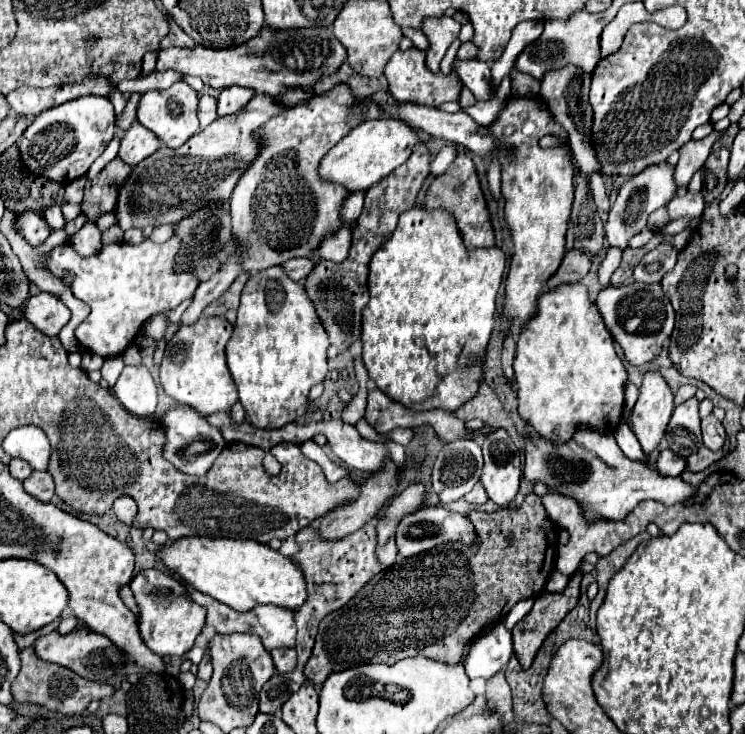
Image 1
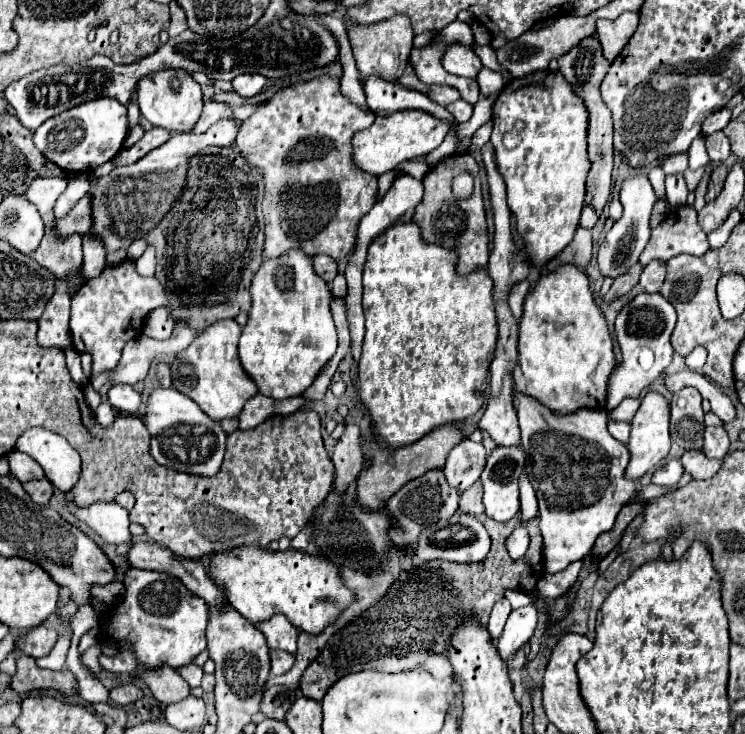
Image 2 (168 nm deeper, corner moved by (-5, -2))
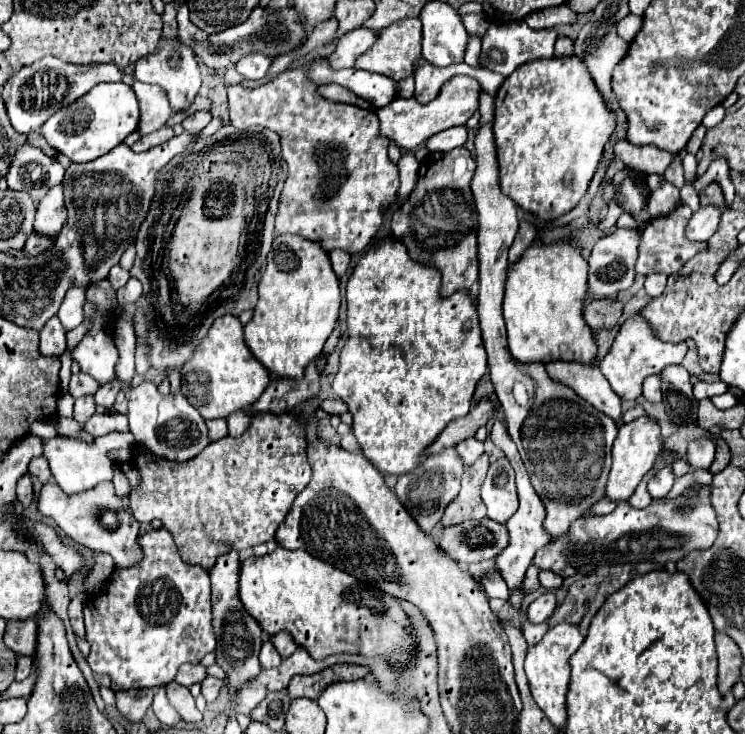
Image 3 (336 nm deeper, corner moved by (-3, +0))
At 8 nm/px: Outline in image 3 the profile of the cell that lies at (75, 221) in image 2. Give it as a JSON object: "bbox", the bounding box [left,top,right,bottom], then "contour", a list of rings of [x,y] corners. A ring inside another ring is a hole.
{"bbox":[22,234,54,256],"contour":[[[30,234],[30,238],[26,240],[22,252],[24,252],[26,256],[38,256],[38,254],[42,254],[44,250],[48,250],[52,244],[54,244],[52,238],[42,238],[40,234]]]}

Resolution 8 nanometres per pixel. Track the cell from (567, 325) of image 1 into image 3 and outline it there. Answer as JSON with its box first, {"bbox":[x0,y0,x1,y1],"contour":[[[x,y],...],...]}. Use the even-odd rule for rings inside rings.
{"bbox":[504,238,596,364],"contour":[[[534,238],[534,242],[524,250],[524,254],[506,268],[506,288],[504,288],[504,320],[508,330],[508,346],[514,358],[520,362],[550,362],[550,360],[574,360],[592,364],[596,356],[596,340],[590,328],[584,324],[582,308],[586,296],[586,274],[588,262],[580,254],[580,246],[574,240],[558,240],[544,244]]]}

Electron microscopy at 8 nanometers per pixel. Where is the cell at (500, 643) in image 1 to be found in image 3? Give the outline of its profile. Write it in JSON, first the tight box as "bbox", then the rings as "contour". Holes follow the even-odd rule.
{"bbox":[526,592,558,624],"contour":[[[546,592],[546,594],[538,596],[538,598],[528,606],[528,610],[526,610],[528,620],[534,622],[534,624],[538,624],[538,622],[546,622],[546,620],[554,614],[556,606],[558,606],[558,602],[556,602],[556,594],[554,594],[554,592]]]}

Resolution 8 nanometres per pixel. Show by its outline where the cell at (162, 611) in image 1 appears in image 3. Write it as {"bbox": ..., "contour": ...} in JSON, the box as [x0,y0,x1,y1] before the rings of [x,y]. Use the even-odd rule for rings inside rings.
{"bbox":[84,528,216,692],"contour":[[[164,528],[150,530],[140,536],[138,546],[144,558],[134,566],[116,568],[106,588],[96,596],[90,596],[84,606],[86,640],[90,642],[90,654],[86,660],[96,674],[110,676],[110,688],[114,692],[170,684],[184,662],[200,664],[200,660],[216,648],[216,638],[212,632],[208,570],[204,566],[182,562],[172,536]]]}

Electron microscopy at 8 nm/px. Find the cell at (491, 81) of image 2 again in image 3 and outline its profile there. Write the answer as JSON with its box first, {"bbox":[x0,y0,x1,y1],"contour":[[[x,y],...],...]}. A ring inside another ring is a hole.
{"bbox":[464,36,482,68],"contour":[[[468,36],[468,44],[466,44],[466,54],[464,54],[464,62],[478,68],[478,56],[480,56],[480,44],[482,38],[480,36]]]}

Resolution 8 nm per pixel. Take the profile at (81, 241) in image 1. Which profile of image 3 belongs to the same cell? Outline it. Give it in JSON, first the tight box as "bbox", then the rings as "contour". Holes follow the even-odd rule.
{"bbox":[40,316,66,356],"contour":[[[54,316],[40,330],[40,352],[44,356],[62,356],[64,350],[66,350],[66,330]]]}

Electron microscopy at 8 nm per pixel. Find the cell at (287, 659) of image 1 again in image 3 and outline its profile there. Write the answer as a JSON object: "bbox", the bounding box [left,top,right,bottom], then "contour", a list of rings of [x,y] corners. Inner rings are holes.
{"bbox":[260,638,282,668],"contour":[[[266,638],[264,644],[262,644],[262,650],[260,650],[260,664],[262,664],[264,668],[274,668],[274,666],[278,666],[280,662],[282,662],[280,654],[276,652],[274,644]]]}

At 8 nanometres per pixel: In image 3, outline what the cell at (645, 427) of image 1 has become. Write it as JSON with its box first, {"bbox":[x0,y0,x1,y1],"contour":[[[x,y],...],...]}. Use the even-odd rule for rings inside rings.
{"bbox":[606,416,662,502],"contour":[[[642,416],[634,422],[628,424],[620,424],[618,436],[614,440],[614,448],[612,448],[612,468],[610,468],[610,476],[608,476],[608,484],[606,484],[606,494],[612,502],[626,502],[636,486],[640,484],[642,476],[654,466],[656,456],[662,450],[662,438],[660,438],[660,426],[654,418],[650,416]]]}

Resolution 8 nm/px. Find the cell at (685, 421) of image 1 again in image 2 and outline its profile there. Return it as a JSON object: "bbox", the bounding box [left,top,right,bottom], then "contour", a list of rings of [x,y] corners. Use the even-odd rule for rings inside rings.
{"bbox":[670,388,704,450],"contour":[[[684,388],[672,396],[670,436],[684,450],[700,450],[704,436],[702,396],[696,388]]]}

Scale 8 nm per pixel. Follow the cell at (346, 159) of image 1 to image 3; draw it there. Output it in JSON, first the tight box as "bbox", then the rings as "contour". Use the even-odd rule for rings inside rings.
{"bbox":[376,76,480,150],"contour":[[[452,76],[440,90],[438,98],[434,98],[430,104],[422,106],[416,98],[396,98],[388,106],[376,108],[376,114],[380,118],[380,134],[394,140],[404,150],[414,150],[424,140],[434,136],[436,132],[442,132],[452,126],[462,126],[468,122],[468,118],[478,110],[480,100],[480,84],[478,80],[470,76]]]}

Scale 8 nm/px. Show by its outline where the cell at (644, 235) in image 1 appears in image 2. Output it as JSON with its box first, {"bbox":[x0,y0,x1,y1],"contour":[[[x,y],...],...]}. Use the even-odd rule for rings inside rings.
{"bbox":[640,206,708,266],"contour":[[[680,206],[674,208],[674,214],[668,214],[658,228],[652,230],[650,242],[640,254],[640,264],[646,266],[654,258],[668,262],[678,254],[702,256],[708,248],[706,234],[696,222],[696,210],[692,206]]]}

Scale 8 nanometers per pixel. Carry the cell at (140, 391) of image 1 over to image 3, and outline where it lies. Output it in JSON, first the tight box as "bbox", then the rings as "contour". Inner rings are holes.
{"bbox":[94,380,122,410],"contour":[[[118,380],[104,384],[104,386],[94,394],[96,406],[104,406],[106,410],[110,410],[112,404],[114,404],[114,400],[116,400],[116,394],[120,392],[120,388],[122,388],[122,382],[118,382]]]}

